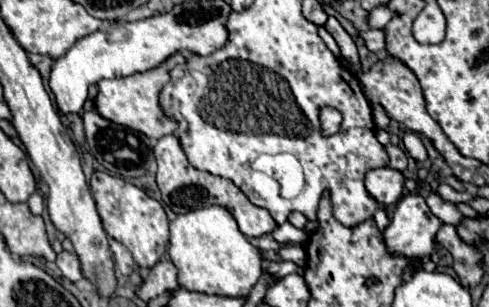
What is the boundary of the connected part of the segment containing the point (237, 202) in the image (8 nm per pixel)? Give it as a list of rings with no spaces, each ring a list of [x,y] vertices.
[[[166,135],[162,139],[158,139],[156,147],[154,147],[154,155],[156,155],[156,161],[158,161],[158,171],[156,171],[156,183],[160,187],[160,193],[162,193],[162,201],[174,211],[174,213],[186,213],[188,209],[200,209],[200,207],[208,207],[208,205],[222,205],[226,207],[240,231],[246,235],[246,237],[262,237],[262,235],[268,235],[272,233],[278,225],[276,221],[272,221],[270,213],[262,207],[256,207],[248,201],[248,197],[230,181],[230,179],[224,179],[224,177],[216,177],[212,173],[206,173],[206,171],[198,171],[194,169],[182,147],[180,147],[180,141],[176,135]]]

